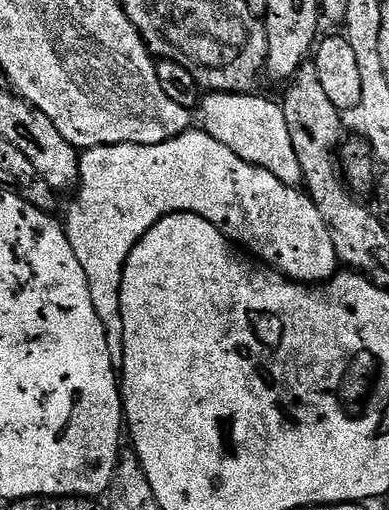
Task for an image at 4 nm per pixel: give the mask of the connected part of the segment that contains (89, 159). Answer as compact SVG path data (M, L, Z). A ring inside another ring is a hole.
M202 129L185 131L183 135L179 135L176 139L169 139L156 145L117 143L116 145L108 145L107 147L91 147L83 150L80 155L80 175L78 176L76 194L78 196L71 201L70 208L66 211L66 219L64 218L66 236L72 245L72 253L76 253L76 261L80 261L80 265L84 268L84 277L88 277L88 289L92 293L92 305L96 305L96 317L100 317L100 321L106 327L108 349L116 361L121 360L122 350L124 349L124 341L122 340L124 317L120 313L120 285L122 284L122 274L124 273L126 257L132 253L132 249L137 243L145 237L148 229L152 229L152 225L156 225L164 217L175 215L181 211L196 213L200 217L204 217L204 221L212 221L212 225L216 225L216 229L220 229L220 233L227 235L231 243L241 245L243 248L246 246L252 254L259 255L262 258L259 260L265 266L278 271L288 279L293 279L300 283L317 285L327 282L334 278L340 267L336 245L332 245L332 233L328 233L328 225L324 225L324 217L320 217L320 209L316 209L316 205L311 201L310 196L306 194L305 190L284 185L284 181L280 181L280 177L272 177L272 173L268 173L268 169L254 167L248 161L236 157L236 153L232 153L232 149L228 149L228 145L220 145L220 141L216 141Z

